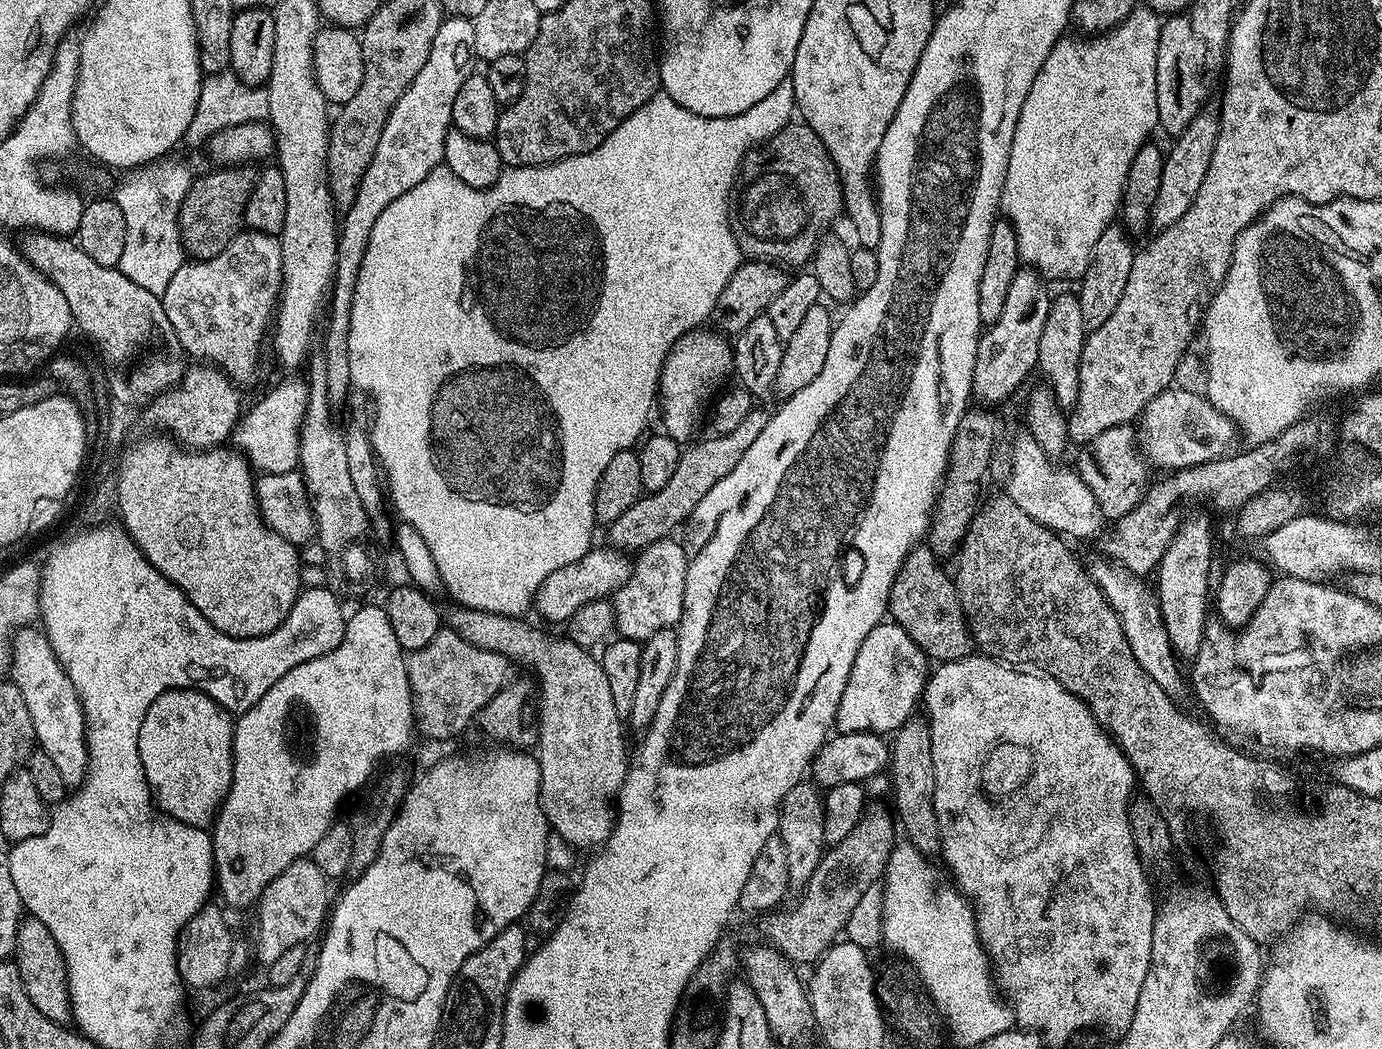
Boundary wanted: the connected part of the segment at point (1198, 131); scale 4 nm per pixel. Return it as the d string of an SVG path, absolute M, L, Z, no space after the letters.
M1205 107L1190 122L1185 132L1175 137L1176 144L1167 149L1162 166L1162 186L1158 186L1158 198L1154 202L1154 210L1150 221L1151 227L1156 230L1169 228L1198 198L1198 190L1202 187L1202 178L1206 178L1206 170L1210 170L1210 158L1214 158L1214 142L1218 142L1220 129L1220 113L1215 107Z

